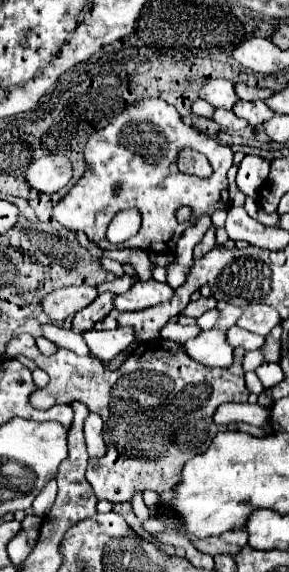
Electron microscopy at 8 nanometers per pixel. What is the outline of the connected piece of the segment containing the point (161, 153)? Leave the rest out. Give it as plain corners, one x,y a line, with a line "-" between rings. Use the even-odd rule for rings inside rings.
143,99
139,103
133,103
133,105
125,107
123,113
113,117
105,129
91,133
89,141
85,145
85,159
87,159
85,175
55,205
53,217
63,227
67,227
71,231
85,233
89,237
89,241
93,241
101,249
133,249
133,237
127,239
125,243
119,243
119,245
109,243
107,237
105,237
107,225
111,223
113,215
117,211
127,209
127,207
139,209
141,219
143,219
141,229
135,235
135,249
143,249
143,251
151,251
151,253
175,253
177,241
181,239
183,231
189,229
189,225
193,225
193,221
197,221
203,215
213,215
215,209
229,209
231,207
231,201
229,201
225,189
227,189
227,171
233,165
233,151
229,147
217,143
215,139
207,137
205,133
195,131
191,125
187,125
179,117
179,113
175,111
173,105
169,105
161,99
-
187,147
203,153
205,157
209,157
209,163
213,165
213,175
209,179
199,179
199,177
179,173
177,153
181,149
187,149
-
181,205
189,205
193,209
193,217
187,223
177,223
177,219
175,219
175,211

